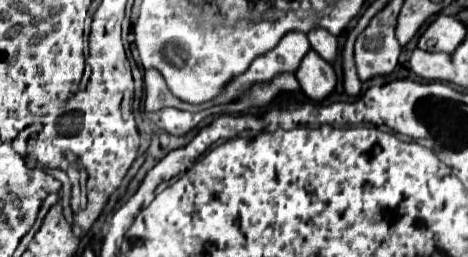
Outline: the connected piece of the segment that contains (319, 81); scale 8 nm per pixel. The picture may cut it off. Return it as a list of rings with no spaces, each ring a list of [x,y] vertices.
[[[311,51],[311,55],[307,55],[307,59],[303,59],[303,63],[297,71],[297,81],[303,89],[303,93],[311,101],[323,101],[333,93],[333,89],[337,85],[337,75],[325,59],[321,59],[315,51]]]

